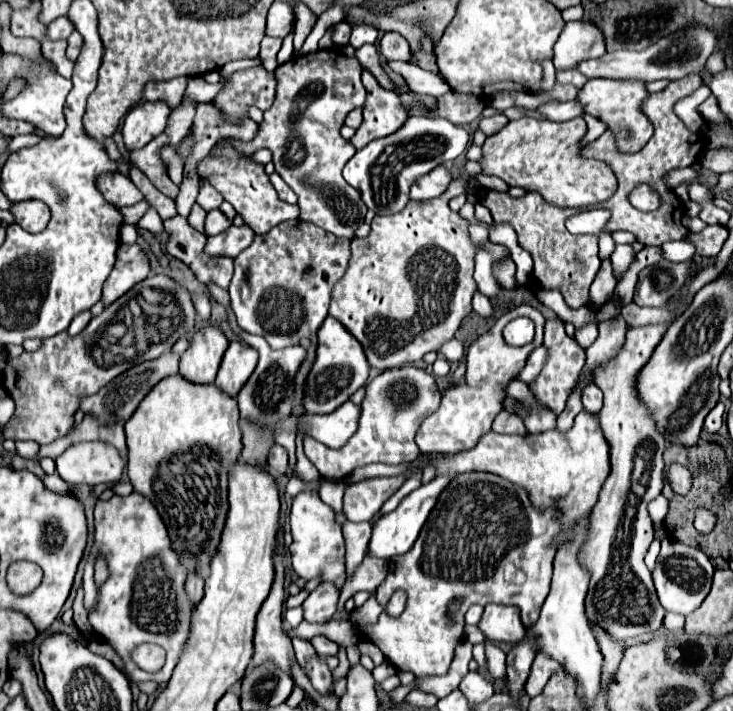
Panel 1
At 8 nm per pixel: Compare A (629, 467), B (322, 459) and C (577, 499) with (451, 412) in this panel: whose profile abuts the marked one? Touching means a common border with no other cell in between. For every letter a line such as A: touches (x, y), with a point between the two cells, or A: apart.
A: apart
B: touches (421, 422)
C: touches (463, 450)

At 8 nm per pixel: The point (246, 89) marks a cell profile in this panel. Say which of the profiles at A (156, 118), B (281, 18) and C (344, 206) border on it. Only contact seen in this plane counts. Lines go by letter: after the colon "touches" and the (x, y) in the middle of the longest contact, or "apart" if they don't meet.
A: apart
B: apart
C: touches (275, 92)

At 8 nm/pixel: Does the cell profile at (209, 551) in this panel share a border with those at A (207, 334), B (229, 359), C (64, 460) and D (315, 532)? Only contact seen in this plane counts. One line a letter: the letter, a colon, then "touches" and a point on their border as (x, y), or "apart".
A: touches (193, 383)
B: touches (224, 392)
C: touches (125, 466)
D: apart

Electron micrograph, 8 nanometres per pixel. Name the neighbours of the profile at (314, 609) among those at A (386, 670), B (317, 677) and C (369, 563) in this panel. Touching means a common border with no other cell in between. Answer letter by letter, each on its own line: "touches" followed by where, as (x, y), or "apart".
A: apart
B: apart
C: touches (338, 600)

